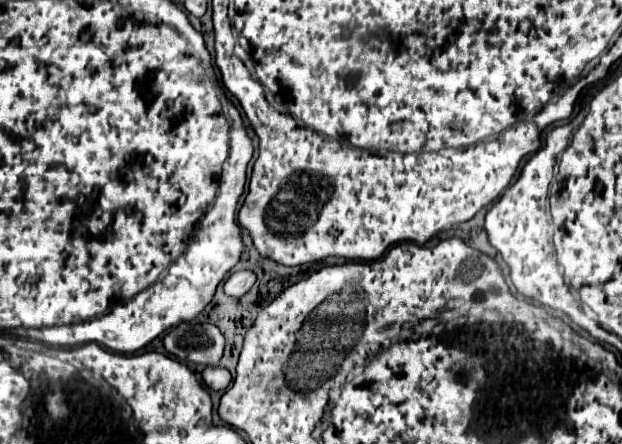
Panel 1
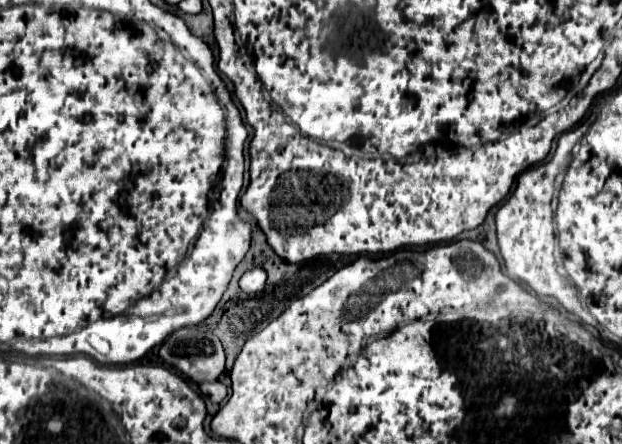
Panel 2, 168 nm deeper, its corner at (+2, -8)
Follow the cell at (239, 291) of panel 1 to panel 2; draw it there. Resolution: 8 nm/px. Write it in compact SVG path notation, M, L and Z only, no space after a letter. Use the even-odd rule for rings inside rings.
M251 269L239 279L239 287L243 293L257 293L263 289L265 279L267 279L267 275L263 269Z

